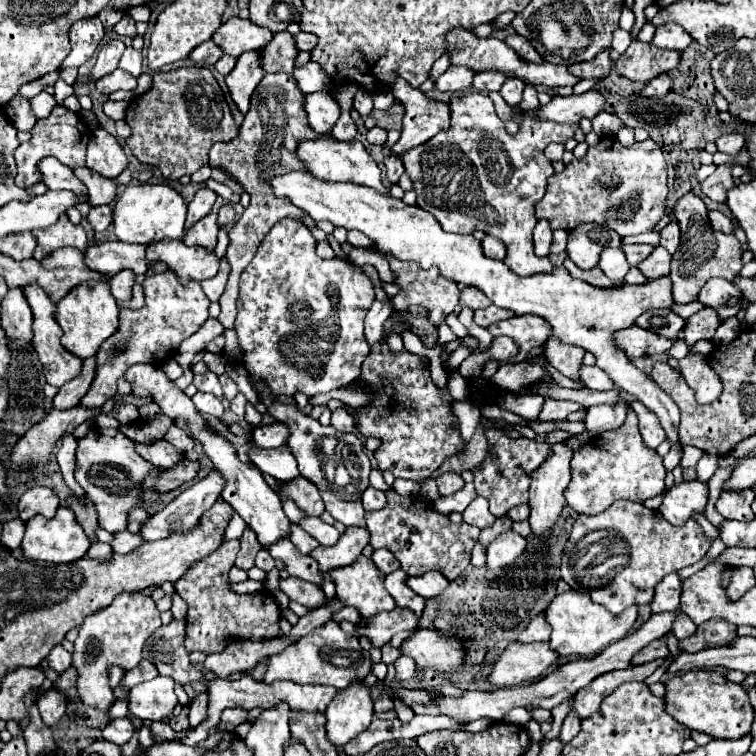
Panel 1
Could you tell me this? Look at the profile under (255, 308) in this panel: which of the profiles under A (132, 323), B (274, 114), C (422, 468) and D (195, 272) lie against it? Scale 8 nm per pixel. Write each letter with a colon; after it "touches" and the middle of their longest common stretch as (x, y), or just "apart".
A: apart
B: touches (251, 260)
C: touches (363, 363)
D: apart

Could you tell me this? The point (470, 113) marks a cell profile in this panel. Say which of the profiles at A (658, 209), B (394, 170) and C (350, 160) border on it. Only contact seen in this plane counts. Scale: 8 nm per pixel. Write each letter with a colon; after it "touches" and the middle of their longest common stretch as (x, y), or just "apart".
A: touches (543, 196)
B: touches (403, 163)
C: apart

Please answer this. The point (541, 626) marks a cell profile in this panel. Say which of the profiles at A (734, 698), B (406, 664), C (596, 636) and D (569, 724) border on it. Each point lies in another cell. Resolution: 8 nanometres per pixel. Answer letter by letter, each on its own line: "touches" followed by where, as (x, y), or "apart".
A: apart
B: apart
C: touches (548, 625)
D: apart

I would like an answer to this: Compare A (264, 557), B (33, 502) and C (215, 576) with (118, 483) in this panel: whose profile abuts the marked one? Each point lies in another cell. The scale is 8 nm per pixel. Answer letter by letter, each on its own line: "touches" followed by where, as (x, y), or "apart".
A: apart
B: apart
C: apart

